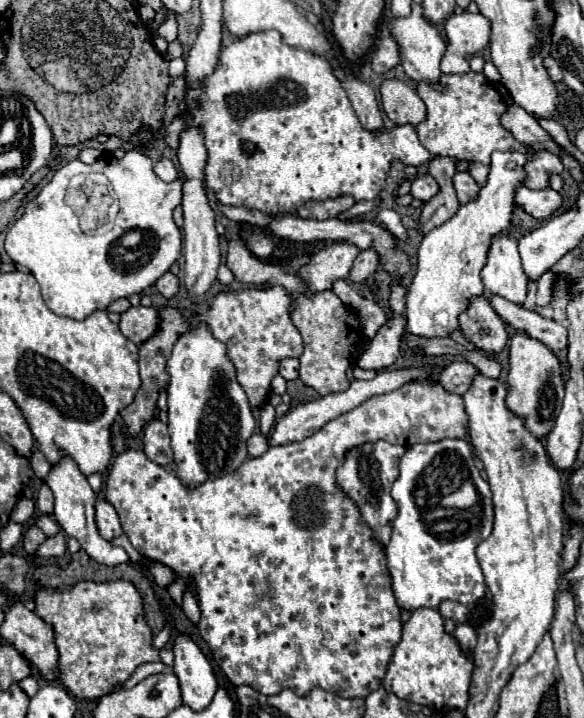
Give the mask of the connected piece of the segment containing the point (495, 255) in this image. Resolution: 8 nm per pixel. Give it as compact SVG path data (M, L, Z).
M498 234L492 238L488 260L480 276L482 276L484 288L490 294L502 296L516 304L522 304L526 300L528 276L522 270L514 238L508 238L504 234Z

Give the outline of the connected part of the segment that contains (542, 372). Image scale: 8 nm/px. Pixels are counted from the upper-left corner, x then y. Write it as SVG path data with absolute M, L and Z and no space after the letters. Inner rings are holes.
M514 334L510 342L510 372L508 372L508 396L506 404L518 416L526 418L528 428L536 438L548 436L556 416L560 414L564 400L564 380L562 380L562 362L560 358L542 342L526 336Z

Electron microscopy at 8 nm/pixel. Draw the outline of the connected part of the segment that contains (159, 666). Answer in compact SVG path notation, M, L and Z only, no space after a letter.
M162 662L144 663L135 670L133 675L124 683L124 685L119 686L118 688L132 688L146 677L162 672L164 668L165 665Z

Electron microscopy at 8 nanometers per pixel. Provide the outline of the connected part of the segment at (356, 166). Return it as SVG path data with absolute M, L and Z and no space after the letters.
M258 32L234 40L222 50L216 70L202 78L202 84L188 92L188 98L194 100L198 108L174 116L166 126L164 142L176 150L186 128L202 128L208 152L204 182L216 192L216 198L228 206L256 208L266 214L292 214L308 200L328 200L344 194L354 196L356 202L374 200L386 182L392 162L420 166L436 158L418 142L412 124L382 130L362 128L340 80L332 76L328 62L320 56L312 56L312 52L288 48L278 32Z

